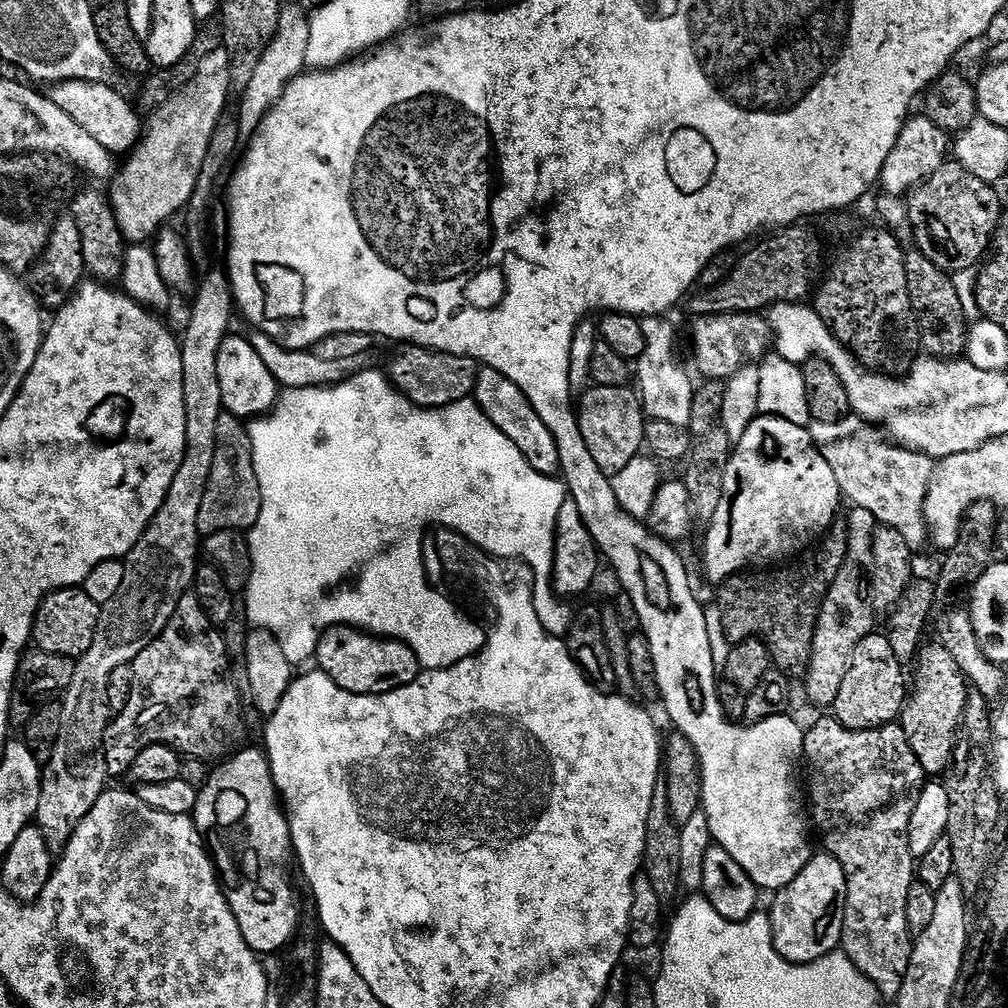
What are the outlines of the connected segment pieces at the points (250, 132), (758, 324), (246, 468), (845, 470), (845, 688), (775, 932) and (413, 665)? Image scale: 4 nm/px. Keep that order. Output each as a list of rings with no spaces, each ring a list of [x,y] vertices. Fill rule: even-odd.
[[[281,9],[279,26],[275,38],[264,52],[263,58],[255,71],[250,88],[243,94],[248,98],[246,105],[239,105],[244,109],[242,122],[240,123],[240,136],[243,140],[250,140],[256,136],[269,112],[278,106],[287,89],[301,75],[306,64],[306,53],[310,42],[310,18],[296,10]]]
[[[755,313],[698,316],[691,322],[693,324],[690,332],[694,342],[692,370],[699,379],[705,381],[727,380],[745,365],[744,352],[750,357],[747,359],[758,360],[767,353],[770,346],[768,323],[761,315]]]
[[[225,412],[218,418],[218,442],[214,454],[214,470],[210,470],[210,482],[202,498],[202,510],[198,514],[201,533],[235,533],[236,528],[250,530],[258,522],[260,513],[260,487],[258,474],[254,474],[252,443],[248,429],[241,417]]]
[[[847,416],[838,423],[824,424],[824,422],[811,421],[807,430],[812,444],[819,450],[827,465],[834,472],[841,497],[847,503],[850,501],[853,507],[868,510],[879,525],[898,531],[908,547],[916,550],[922,540],[924,542],[927,539],[926,525],[923,522],[923,509],[919,507],[919,504],[924,501],[935,461],[924,453],[907,449],[901,445],[880,444],[874,435],[862,432],[860,427],[862,427],[862,422],[859,417]]]
[[[869,632],[862,635],[850,654],[843,659],[838,681],[840,689],[830,707],[831,717],[846,729],[876,728],[893,723],[899,717],[908,695],[908,684],[904,682],[902,668],[896,662],[895,656],[898,656],[897,651],[887,635],[869,634]]]
[[[809,855],[804,869],[785,888],[775,893],[773,900],[776,901],[770,907],[772,945],[778,955],[792,964],[812,964],[827,956],[838,944],[834,921],[844,891],[844,871],[833,856],[819,855]]]
[[[351,626],[326,629],[316,647],[314,660],[315,663],[320,663],[317,664],[319,671],[328,675],[339,688],[359,696],[375,696],[381,692],[393,692],[395,688],[401,688],[410,682],[414,682],[422,671],[420,660],[414,654],[414,650],[403,640],[381,638]]]

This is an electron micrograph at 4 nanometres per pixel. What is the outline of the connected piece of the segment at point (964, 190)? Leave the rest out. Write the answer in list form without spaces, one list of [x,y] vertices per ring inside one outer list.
[[[947,161],[943,167],[936,172],[927,181],[915,186],[915,188],[908,191],[906,195],[906,206],[910,214],[910,220],[916,220],[924,214],[936,215],[940,220],[938,232],[942,232],[942,246],[948,258],[947,269],[952,272],[957,271],[971,271],[975,269],[989,253],[993,245],[993,238],[995,236],[998,223],[1004,211],[1004,206],[1000,204],[1000,196],[996,192],[996,188],[974,176],[966,173],[965,169],[961,167],[956,161]]]

